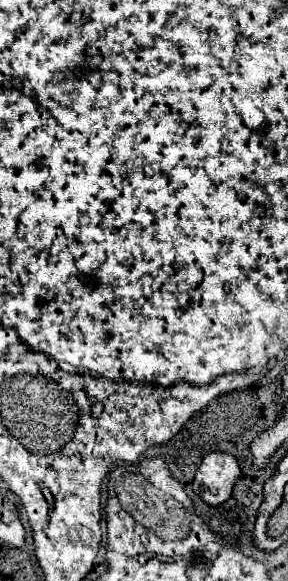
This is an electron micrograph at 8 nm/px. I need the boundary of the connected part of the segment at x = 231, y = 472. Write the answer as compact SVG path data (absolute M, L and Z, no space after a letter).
M208 452L194 476L194 490L210 506L230 498L236 480L240 478L238 460L226 452Z

